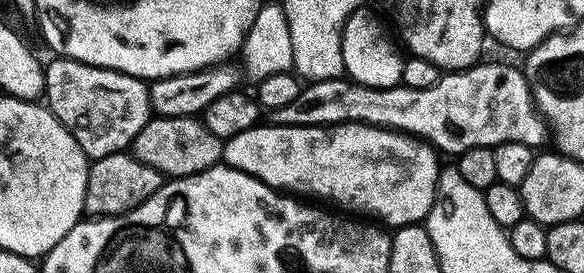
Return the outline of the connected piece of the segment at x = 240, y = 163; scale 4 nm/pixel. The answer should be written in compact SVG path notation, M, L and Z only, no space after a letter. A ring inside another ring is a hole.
M353 119L330 125L259 123L253 129L240 131L235 137L225 138L222 147L222 161L225 164L260 179L272 189L289 191L306 199L319 197L322 201L331 201L347 214L373 219L386 227L425 222L434 205L434 194L438 191L440 164L437 156L439 154L434 146L421 136Z

